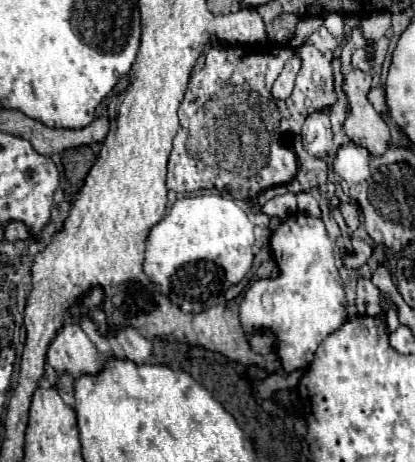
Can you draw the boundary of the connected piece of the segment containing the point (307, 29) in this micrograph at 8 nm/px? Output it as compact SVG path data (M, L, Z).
M309 17L309 19L301 19L299 25L297 25L297 31L295 31L295 37L291 41L291 47L299 47L301 43L305 43L307 35L313 33L315 29L319 29L323 25L323 19L321 17Z

